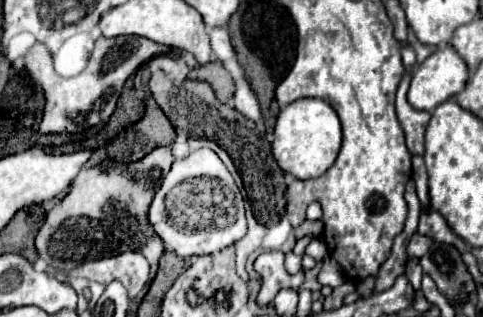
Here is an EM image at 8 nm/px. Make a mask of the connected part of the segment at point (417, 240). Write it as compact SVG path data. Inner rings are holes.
M418 232L414 233L407 245L408 259L422 257L428 252L432 243L433 241L430 238L420 235Z

